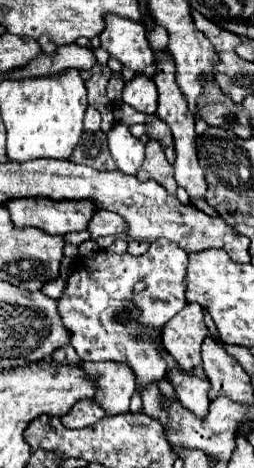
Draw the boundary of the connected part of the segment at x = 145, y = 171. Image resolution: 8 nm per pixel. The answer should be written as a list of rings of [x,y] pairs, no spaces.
[[[150,139],[146,143],[146,159],[142,163],[142,167],[136,173],[138,181],[148,181],[154,179],[156,183],[160,183],[168,193],[176,193],[176,181],[174,181],[174,169],[168,163],[168,159],[164,157],[162,145],[156,139]]]

